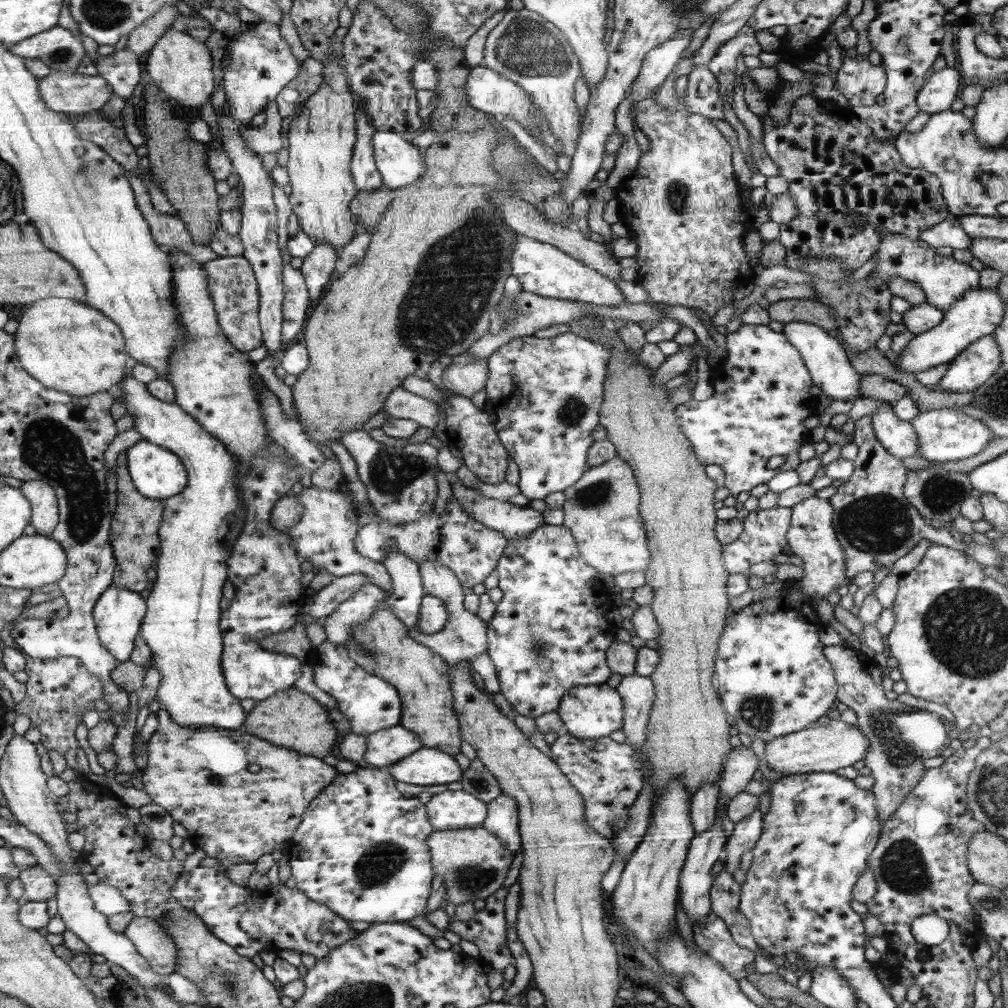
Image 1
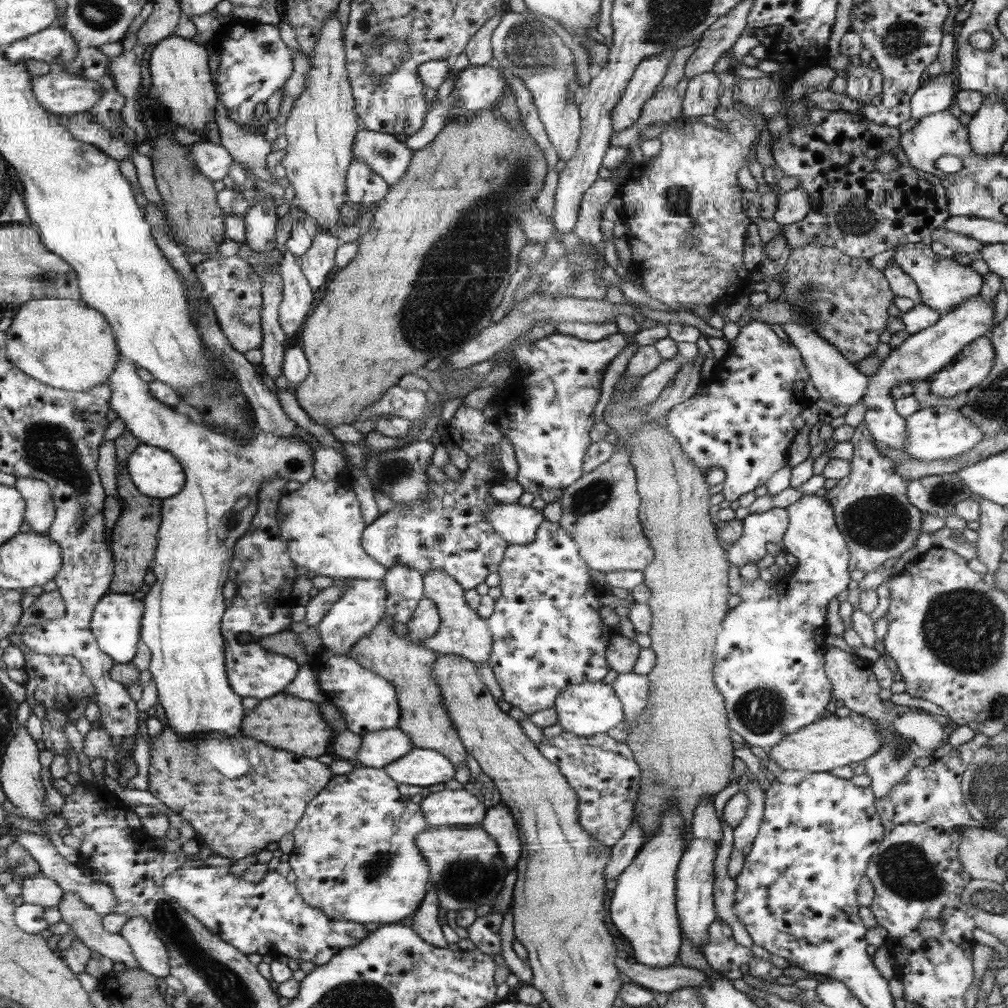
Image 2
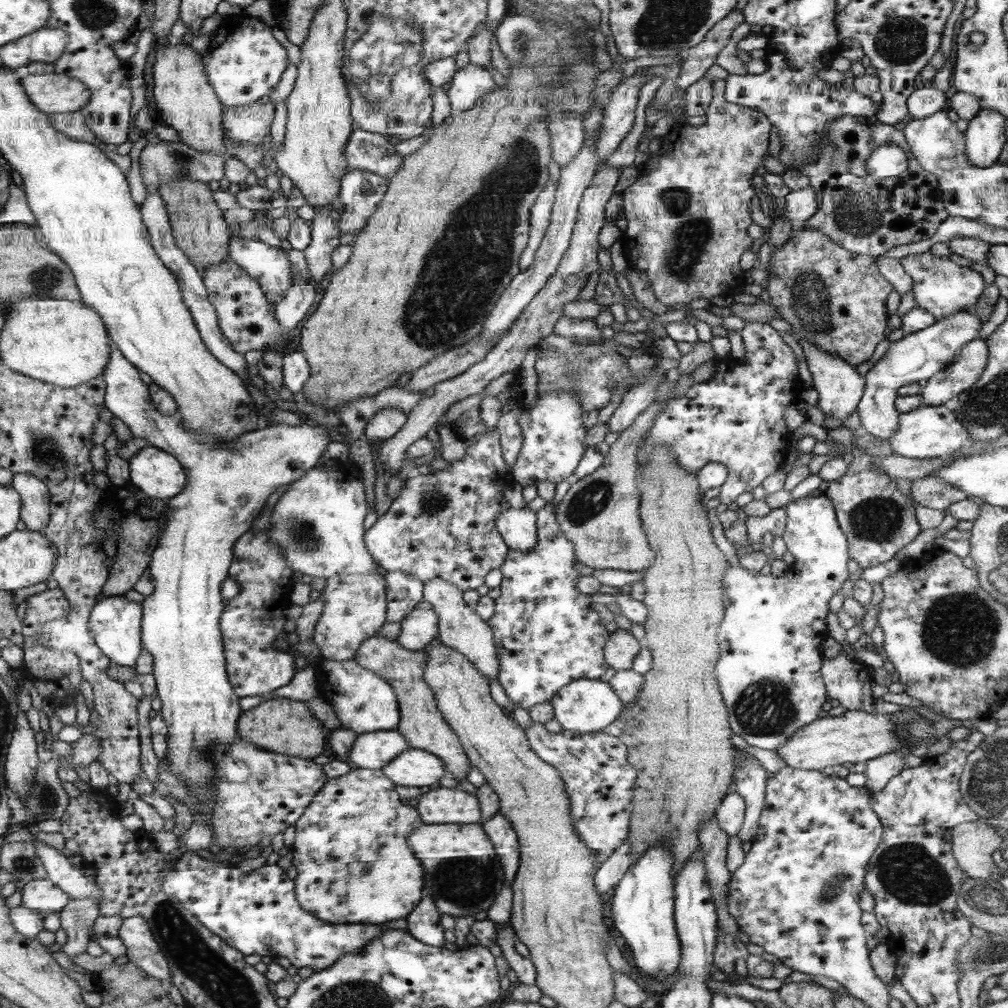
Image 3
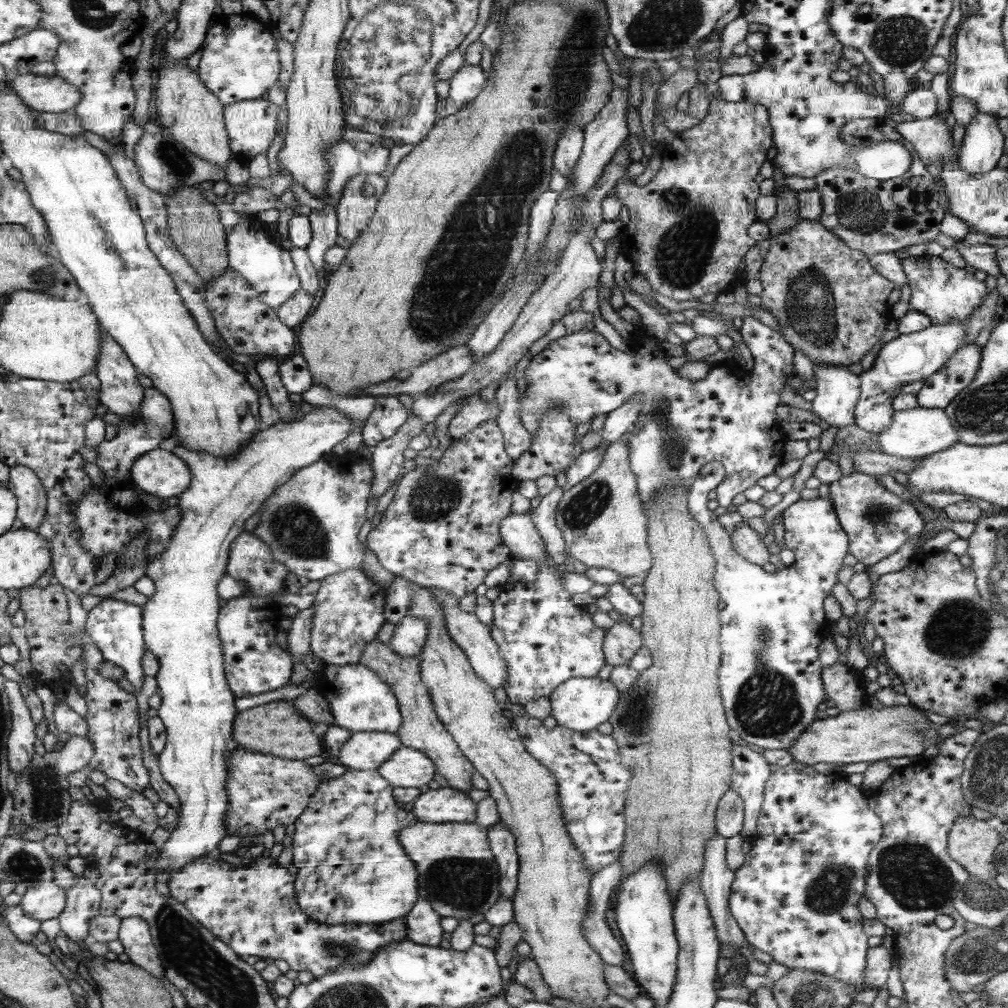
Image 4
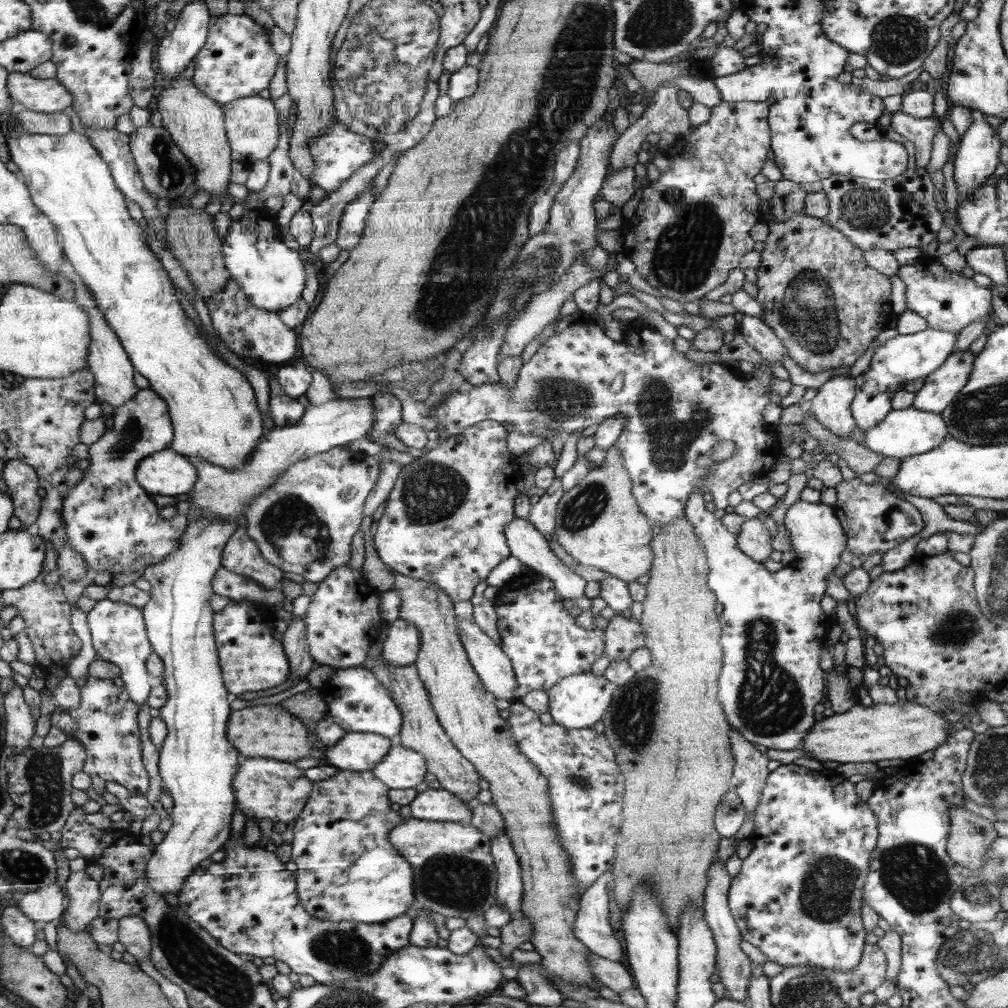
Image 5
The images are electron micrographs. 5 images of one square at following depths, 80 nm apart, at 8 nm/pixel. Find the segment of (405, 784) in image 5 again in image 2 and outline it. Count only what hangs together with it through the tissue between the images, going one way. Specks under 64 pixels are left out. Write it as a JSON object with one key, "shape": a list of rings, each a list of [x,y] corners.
{"shape":[[[415,747],[404,757],[383,768],[398,784],[430,787],[454,778],[454,762],[437,750]]]}

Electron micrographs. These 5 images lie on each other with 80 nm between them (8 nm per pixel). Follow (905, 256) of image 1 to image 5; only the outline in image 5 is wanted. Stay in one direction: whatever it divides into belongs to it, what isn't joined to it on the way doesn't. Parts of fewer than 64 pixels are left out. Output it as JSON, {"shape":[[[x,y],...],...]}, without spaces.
{"shape":[[[924,254],[912,264],[900,265],[898,276],[906,285],[907,309],[925,318],[929,326],[936,330],[958,334],[965,326],[975,322],[986,320],[989,321],[987,326],[991,327],[996,324],[990,288],[978,285],[961,272],[946,269],[938,258]]]}

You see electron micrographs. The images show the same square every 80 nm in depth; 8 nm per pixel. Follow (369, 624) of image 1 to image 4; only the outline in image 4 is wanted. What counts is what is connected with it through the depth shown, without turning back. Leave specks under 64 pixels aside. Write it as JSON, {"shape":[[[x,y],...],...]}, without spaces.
{"shape":[[[375,639],[370,642],[364,652],[360,655],[360,664],[369,667],[380,678],[385,680],[391,687],[400,704],[401,714],[404,716],[398,736],[402,744],[407,747],[414,747],[429,755],[437,766],[438,774],[448,781],[448,787],[468,794],[468,790],[474,787],[472,776],[476,767],[467,759],[464,752],[460,749],[458,742],[450,734],[450,730],[439,718],[435,710],[432,695],[429,687],[421,678],[421,660],[418,657],[403,657],[394,652],[388,644],[383,644]]]}

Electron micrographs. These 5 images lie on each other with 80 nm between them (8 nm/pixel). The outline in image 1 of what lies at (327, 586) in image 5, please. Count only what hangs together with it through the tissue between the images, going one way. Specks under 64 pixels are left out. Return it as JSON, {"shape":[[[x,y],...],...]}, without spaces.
{"shape":[[[370,582],[362,586],[326,617],[322,624],[327,636],[326,641],[345,647],[348,638],[352,636],[352,627],[358,623],[365,623],[372,616],[376,605],[386,602],[388,595],[385,590]]]}

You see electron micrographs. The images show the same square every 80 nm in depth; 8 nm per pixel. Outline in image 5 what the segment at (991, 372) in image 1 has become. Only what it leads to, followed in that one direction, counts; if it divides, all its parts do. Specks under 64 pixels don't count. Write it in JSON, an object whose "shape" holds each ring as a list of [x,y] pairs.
{"shape":[[[970,350],[954,351],[938,370],[925,377],[922,388],[915,392],[913,407],[929,413],[941,413],[953,400],[956,395],[966,386],[973,367],[975,354]]]}

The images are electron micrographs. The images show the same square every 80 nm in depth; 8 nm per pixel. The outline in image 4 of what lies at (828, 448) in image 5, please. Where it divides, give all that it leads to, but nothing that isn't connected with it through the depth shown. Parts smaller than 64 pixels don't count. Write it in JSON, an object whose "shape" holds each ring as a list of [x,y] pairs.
{"shape":[[[853,451],[853,468],[856,471],[862,471],[870,476],[879,476],[888,474],[893,476],[894,472],[908,473],[917,466],[919,460],[915,458],[900,458],[884,452],[875,451]]]}

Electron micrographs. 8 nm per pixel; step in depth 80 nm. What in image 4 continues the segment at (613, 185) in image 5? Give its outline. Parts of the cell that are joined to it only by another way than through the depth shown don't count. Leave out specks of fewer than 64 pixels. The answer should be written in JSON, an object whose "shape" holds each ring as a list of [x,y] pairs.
{"shape":[[[715,88],[713,93],[714,98],[710,100],[709,109],[706,116],[700,121],[699,125],[693,126],[688,130],[683,130],[677,134],[678,154],[676,156],[664,156],[663,160],[658,164],[658,172],[651,178],[650,182],[644,186],[639,186],[633,181],[629,181],[623,176],[617,185],[611,190],[609,196],[616,196],[622,200],[623,207],[628,209],[630,222],[624,225],[620,232],[621,251],[630,262],[633,264],[636,273],[642,273],[646,276],[653,290],[659,292],[672,300],[678,302],[699,300],[700,297],[706,294],[722,293],[733,288],[734,279],[737,277],[736,271],[740,269],[740,262],[745,258],[745,254],[758,241],[752,239],[748,233],[748,227],[754,224],[758,219],[755,213],[755,202],[760,196],[758,183],[754,178],[758,176],[760,168],[768,159],[768,151],[773,148],[772,127],[769,123],[769,114],[767,108],[762,105],[754,105],[746,102],[726,102],[718,96],[718,90]]]}

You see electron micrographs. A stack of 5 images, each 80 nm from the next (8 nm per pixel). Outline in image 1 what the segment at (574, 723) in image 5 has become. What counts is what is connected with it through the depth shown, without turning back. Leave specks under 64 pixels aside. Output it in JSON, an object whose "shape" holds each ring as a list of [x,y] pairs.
{"shape":[[[607,683],[590,686],[575,686],[561,700],[557,710],[568,734],[579,739],[609,737],[612,732],[624,728],[625,703],[621,694]]]}

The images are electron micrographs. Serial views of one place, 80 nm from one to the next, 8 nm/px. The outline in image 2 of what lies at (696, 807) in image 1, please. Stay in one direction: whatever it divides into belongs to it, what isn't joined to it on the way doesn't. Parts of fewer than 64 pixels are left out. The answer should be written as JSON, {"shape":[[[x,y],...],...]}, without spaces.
{"shape":[[[702,797],[694,809],[691,833],[695,840],[710,839],[717,846],[722,838],[721,818],[716,814],[712,797]]]}

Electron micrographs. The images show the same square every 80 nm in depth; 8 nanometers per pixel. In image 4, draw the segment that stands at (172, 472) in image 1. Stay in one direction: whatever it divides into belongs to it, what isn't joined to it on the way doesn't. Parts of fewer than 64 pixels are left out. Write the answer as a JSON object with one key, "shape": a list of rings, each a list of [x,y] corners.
{"shape":[[[160,447],[138,457],[130,474],[133,484],[159,499],[178,497],[192,481],[189,466],[173,451]]]}

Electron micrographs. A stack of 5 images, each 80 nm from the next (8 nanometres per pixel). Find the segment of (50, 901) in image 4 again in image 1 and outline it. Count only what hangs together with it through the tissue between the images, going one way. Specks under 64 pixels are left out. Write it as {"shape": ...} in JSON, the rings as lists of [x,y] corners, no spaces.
{"shape":[[[38,864],[20,871],[18,878],[24,887],[24,898],[30,901],[47,902],[55,896],[57,884],[55,878]]]}

